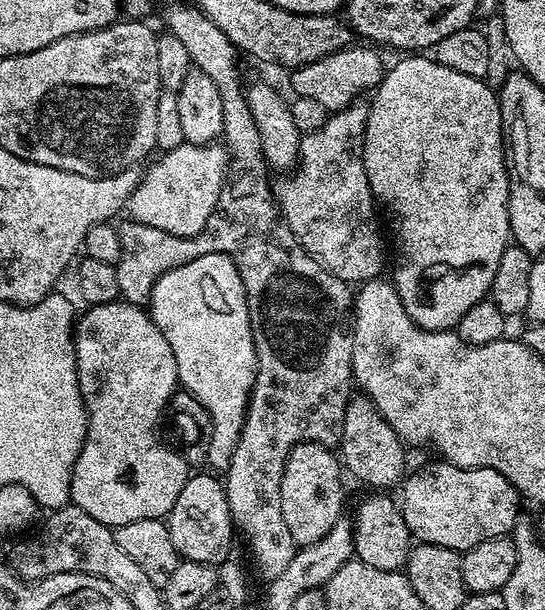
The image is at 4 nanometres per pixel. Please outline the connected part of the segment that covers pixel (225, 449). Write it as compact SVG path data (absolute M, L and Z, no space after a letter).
M226 253L201 255L201 259L186 261L181 267L161 275L151 292L149 312L161 335L165 335L169 347L173 347L179 385L192 397L196 397L201 407L205 407L207 418L213 423L213 435L206 438L209 443L207 465L212 470L219 469L215 471L226 471L243 434L257 368L255 337L251 333L251 308L247 305L245 287L233 259Z

